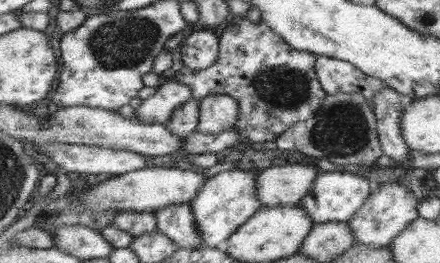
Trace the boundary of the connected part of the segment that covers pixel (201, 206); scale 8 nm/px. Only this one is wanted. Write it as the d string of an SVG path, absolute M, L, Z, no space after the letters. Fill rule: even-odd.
M233 168L220 171L206 180L198 196L190 202L198 221L198 231L202 235L202 247L218 247L264 207L258 197L258 174L260 169L248 171Z

